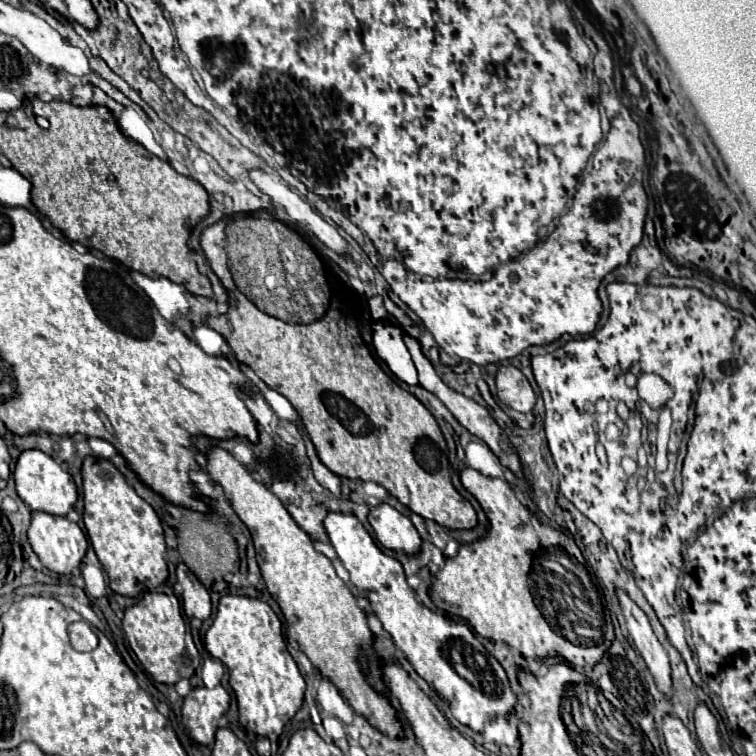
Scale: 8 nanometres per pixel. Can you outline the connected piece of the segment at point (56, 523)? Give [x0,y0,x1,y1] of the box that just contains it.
[28,513,88,575]

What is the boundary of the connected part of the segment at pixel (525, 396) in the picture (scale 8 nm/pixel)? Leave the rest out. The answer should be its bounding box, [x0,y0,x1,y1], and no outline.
[496,365,536,413]

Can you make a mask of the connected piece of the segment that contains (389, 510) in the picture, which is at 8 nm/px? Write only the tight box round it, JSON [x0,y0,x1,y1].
[368,503,422,555]

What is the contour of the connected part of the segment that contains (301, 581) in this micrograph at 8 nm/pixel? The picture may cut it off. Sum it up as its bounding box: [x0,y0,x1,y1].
[206,447,402,737]

